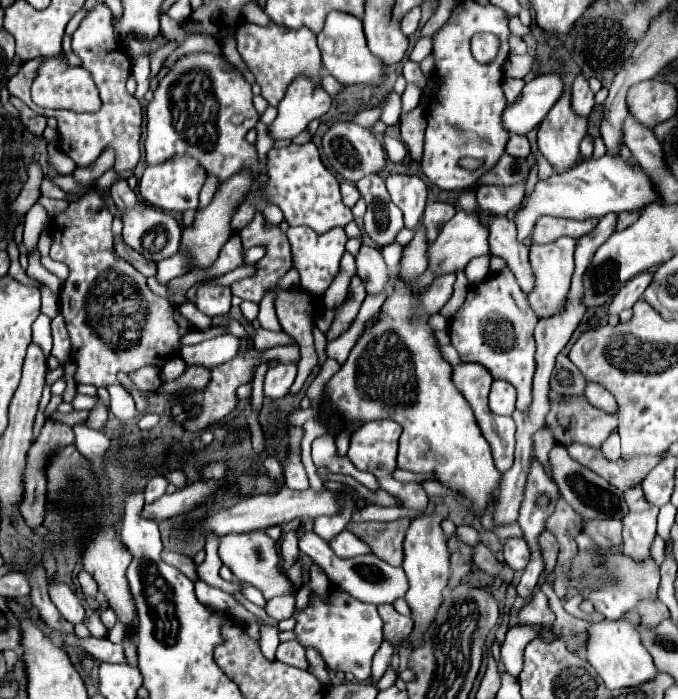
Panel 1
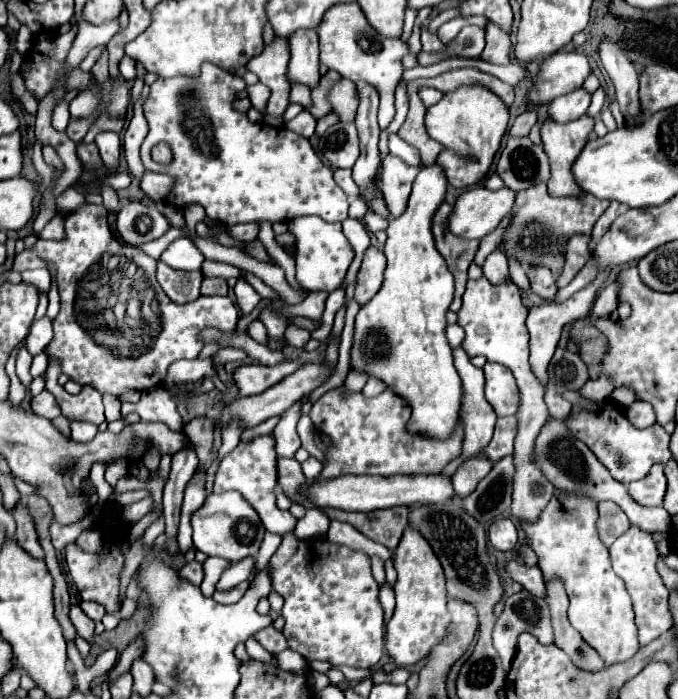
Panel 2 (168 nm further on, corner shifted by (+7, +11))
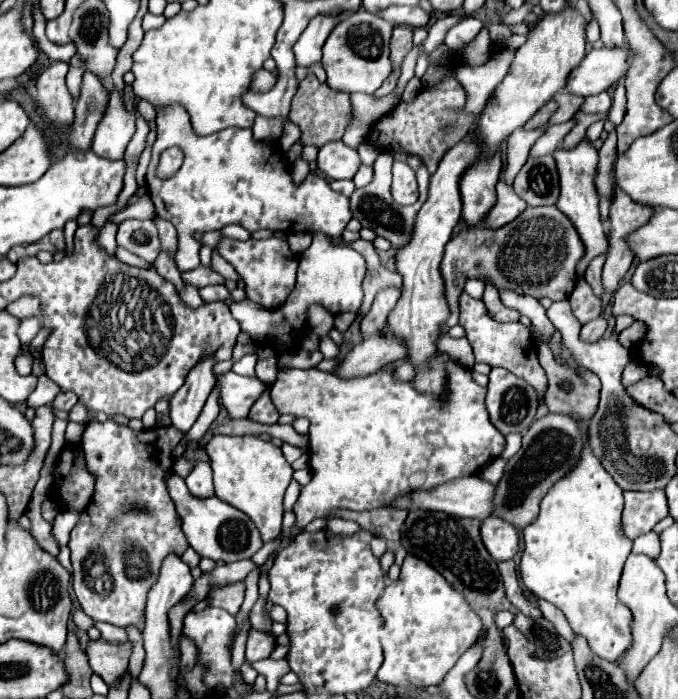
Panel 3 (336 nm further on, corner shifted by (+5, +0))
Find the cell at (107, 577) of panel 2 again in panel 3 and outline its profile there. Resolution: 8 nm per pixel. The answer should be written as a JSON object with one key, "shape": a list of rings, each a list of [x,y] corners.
{"shape":[[[94,420],[86,426],[82,434],[86,464],[90,474],[94,474],[96,478],[96,490],[90,504],[80,514],[80,522],[72,530],[68,546],[72,550],[74,594],[82,610],[94,622],[108,622],[120,628],[136,626],[142,632],[146,596],[160,576],[160,566],[164,558],[168,554],[182,556],[184,550],[190,546],[180,528],[180,516],[166,488],[166,480],[170,478],[172,464],[174,464],[172,452],[180,444],[182,436],[184,434],[174,426],[132,430],[112,420],[106,420],[106,422]]]}

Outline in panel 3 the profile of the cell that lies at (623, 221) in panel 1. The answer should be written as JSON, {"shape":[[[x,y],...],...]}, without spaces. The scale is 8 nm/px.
{"shape":[[[598,256],[598,258],[594,258],[592,262],[590,262],[590,266],[588,266],[588,270],[586,270],[586,282],[592,286],[592,290],[594,290],[594,294],[600,298],[602,296],[602,292],[604,292],[604,286],[602,286],[602,266],[604,266],[604,258],[606,256]]]}

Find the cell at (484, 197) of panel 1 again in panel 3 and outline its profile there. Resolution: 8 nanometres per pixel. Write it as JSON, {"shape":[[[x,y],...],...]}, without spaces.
{"shape":[[[518,128],[518,132],[514,132],[514,136],[510,136],[508,140],[508,168],[505,169],[505,182],[512,185],[516,174],[520,172],[522,164],[526,162],[526,156],[532,148],[532,144],[538,140],[538,136],[542,136],[548,128],[534,128],[534,130],[526,130],[526,128]]]}

